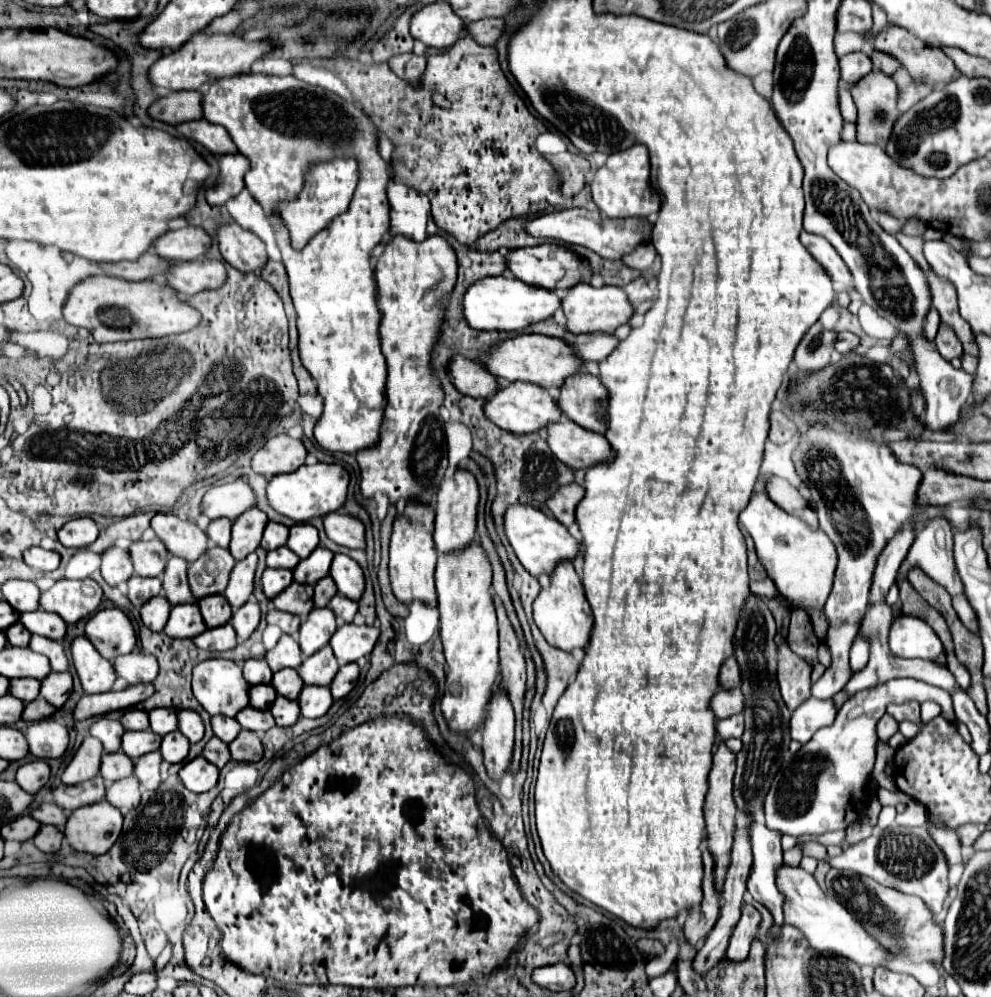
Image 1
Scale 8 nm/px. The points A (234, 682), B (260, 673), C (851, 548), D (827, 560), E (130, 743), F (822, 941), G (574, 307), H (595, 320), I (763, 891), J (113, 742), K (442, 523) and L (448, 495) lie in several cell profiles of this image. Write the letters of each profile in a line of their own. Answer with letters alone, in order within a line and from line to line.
A
B
C
D
E
F
G H
I
J
K L

